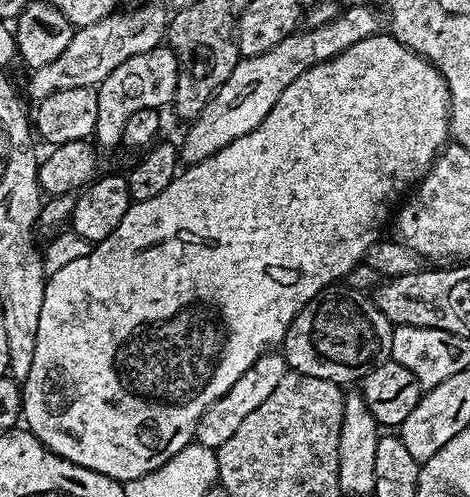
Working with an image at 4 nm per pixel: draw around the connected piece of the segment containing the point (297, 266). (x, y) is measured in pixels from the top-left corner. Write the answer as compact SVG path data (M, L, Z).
M390 33L370 35L365 37L365 41L357 41L355 45L349 45L349 49L345 49L337 57L333 57L324 63L318 63L313 69L301 73L301 77L297 77L297 81L293 81L293 85L289 85L289 89L285 89L285 93L281 93L277 105L273 105L273 109L269 109L269 117L265 117L265 121L261 121L261 125L257 125L257 129L245 133L245 137L237 137L237 141L225 145L225 149L213 153L213 157L203 159L199 163L184 166L176 174L175 179L169 181L168 187L162 193L157 193L157 197L152 197L151 200L141 201L140 203L132 202L131 207L125 213L125 217L121 217L121 225L117 225L117 229L113 229L113 233L109 233L109 237L105 237L99 243L94 244L92 251L85 257L69 261L69 265L62 266L61 269L47 276L45 301L41 301L41 321L37 325L37 346L33 353L33 365L29 369L29 377L22 380L21 383L23 389L23 413L21 419L25 424L26 430L36 435L45 447L48 447L48 449L53 453L57 453L63 459L68 459L85 469L93 469L105 477L120 481L145 477L145 473L153 473L153 469L165 465L165 461L169 461L169 457L181 453L181 449L185 449L188 443L194 440L197 421L201 421L201 413L205 413L205 409L209 409L209 405L213 405L213 401L217 401L225 393L229 393L229 389L237 381L237 377L247 374L255 366L255 362L258 359L262 359L265 352L271 349L274 343L275 346L282 344L284 337L287 336L289 325L293 325L297 313L301 313L303 306L320 295L322 291L326 291L332 285L335 285L333 283L337 282L338 279L339 282L346 280L349 271L366 260L367 250L379 242L384 234L383 226L386 223L388 226L397 204L408 194L412 185L419 184L427 176L427 170L435 163L435 156L443 150L448 142L451 129L450 104L451 94L441 77L441 73L427 59L422 59L416 51L411 51L405 45L398 43L394 35Z

